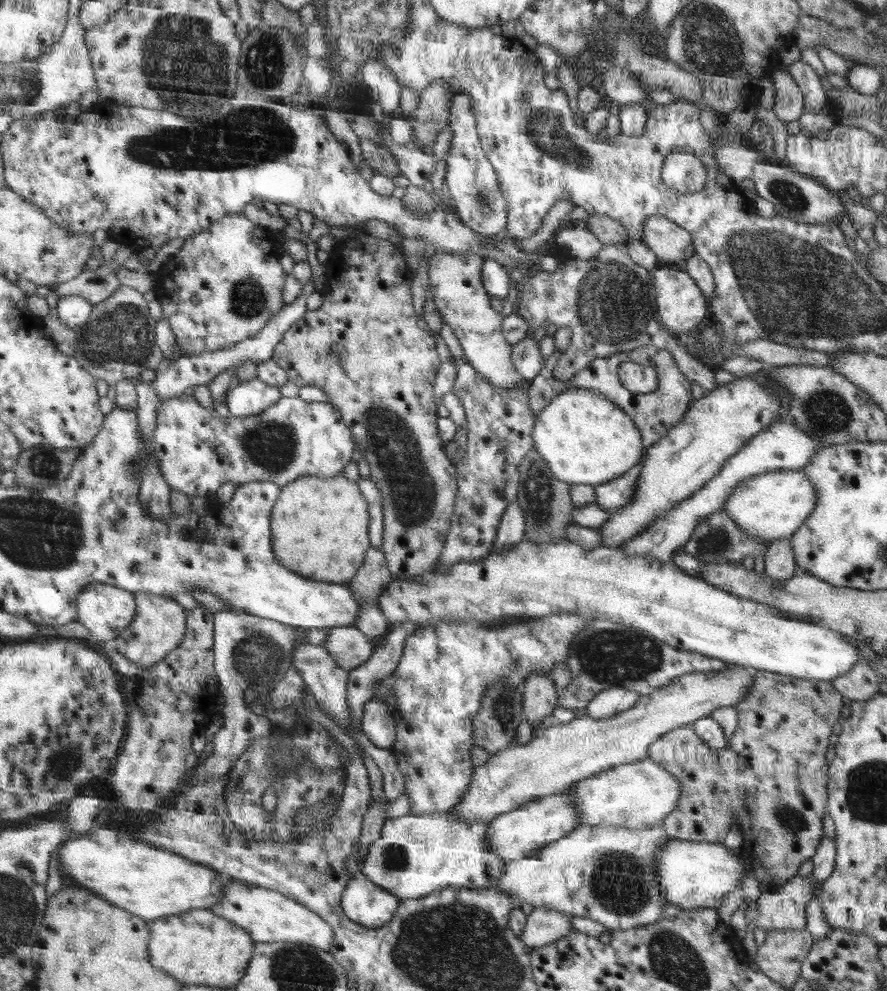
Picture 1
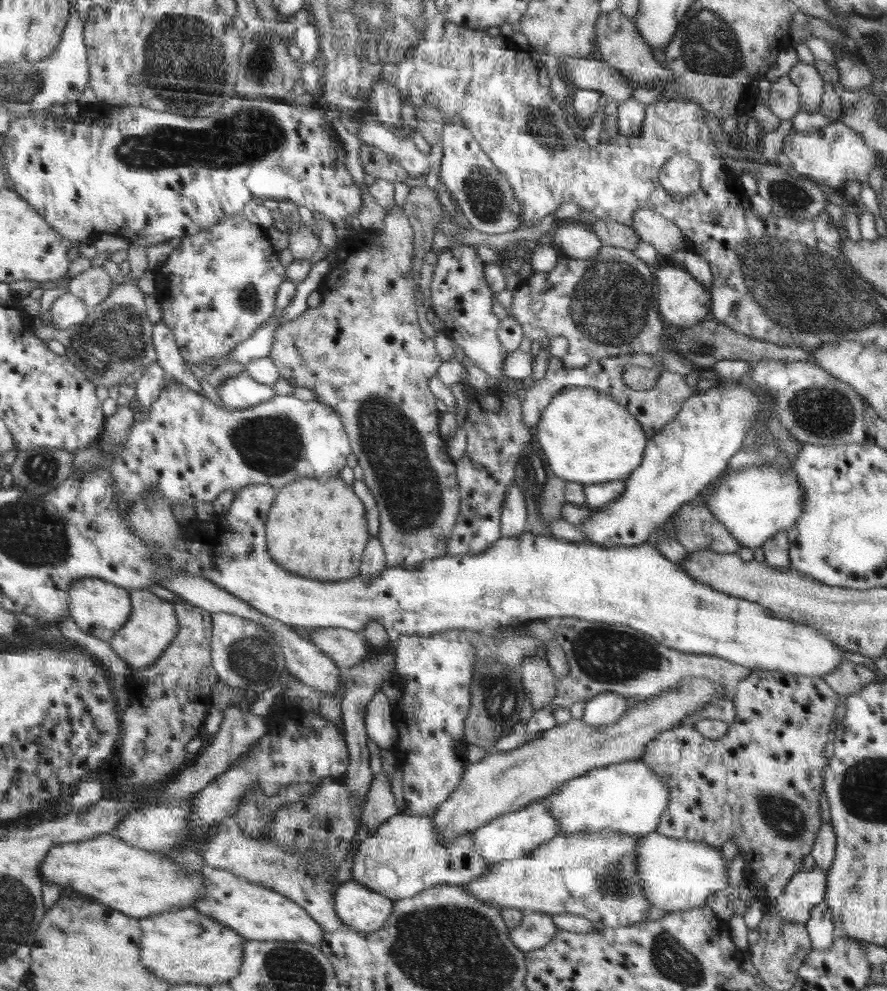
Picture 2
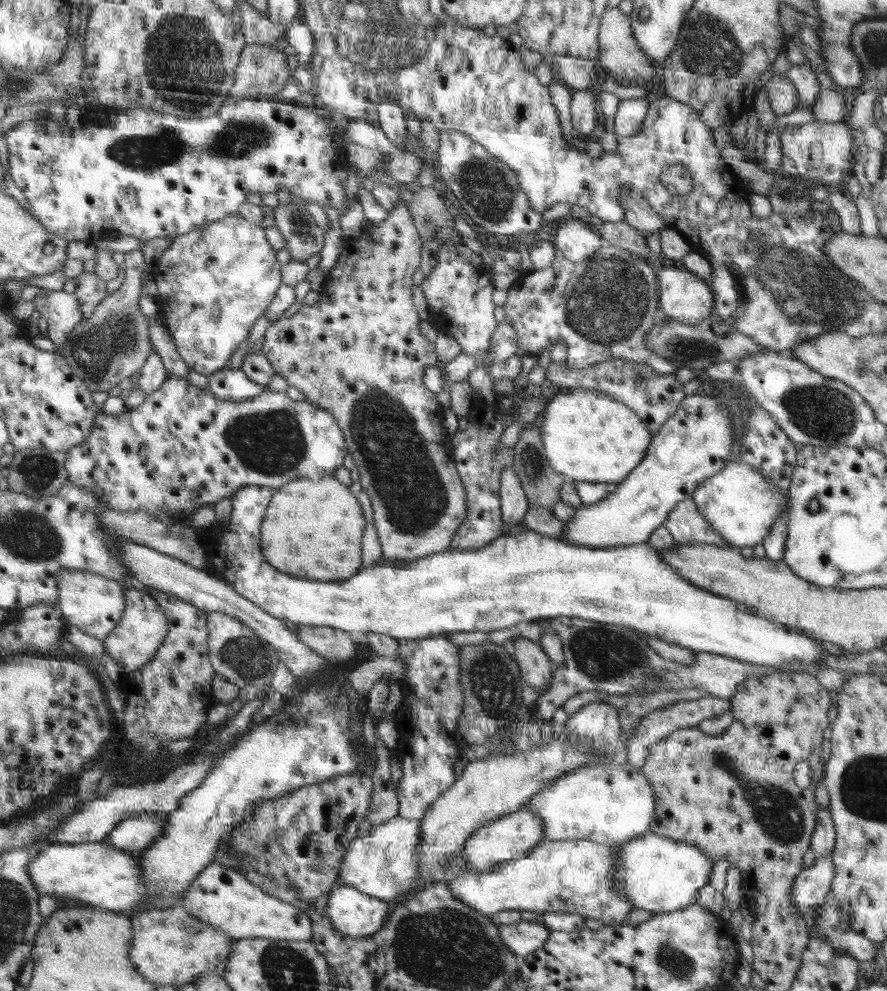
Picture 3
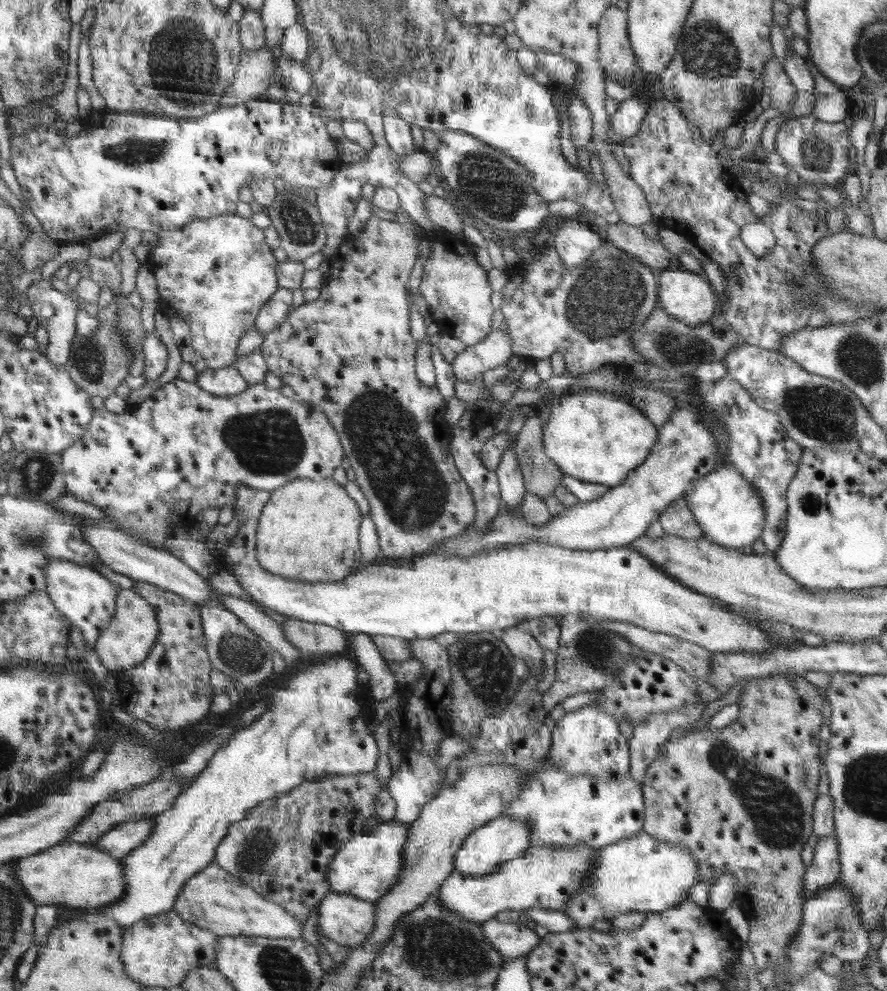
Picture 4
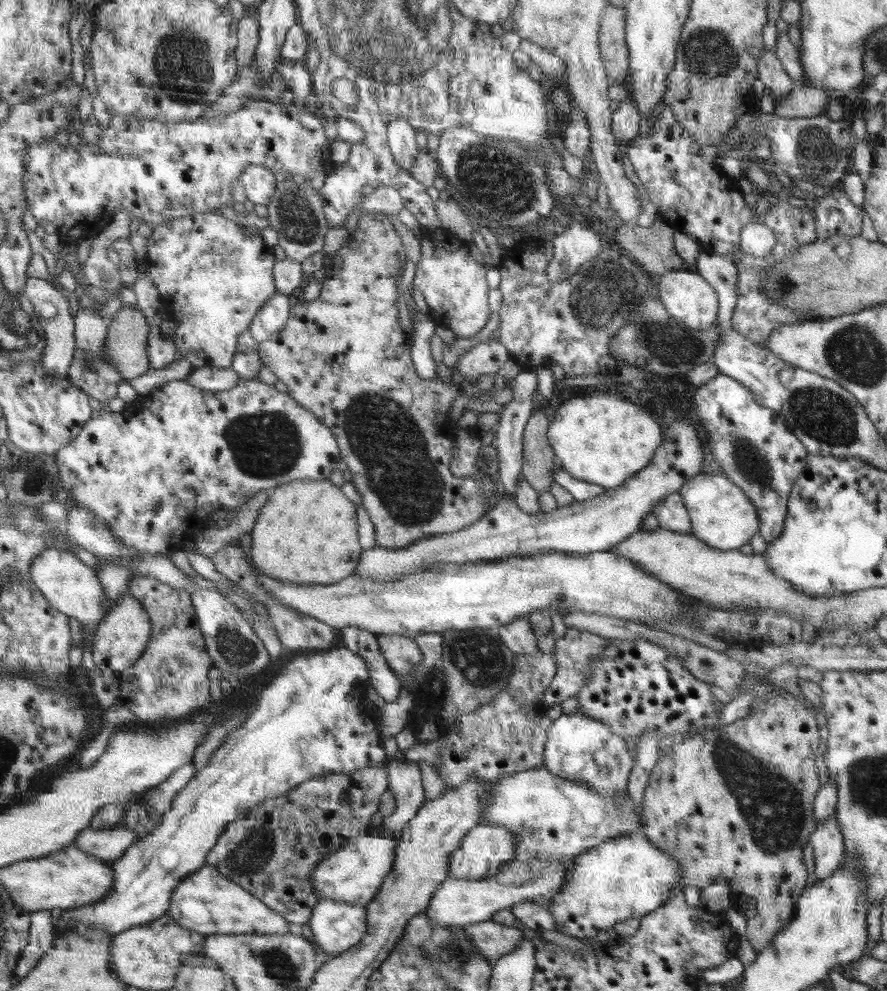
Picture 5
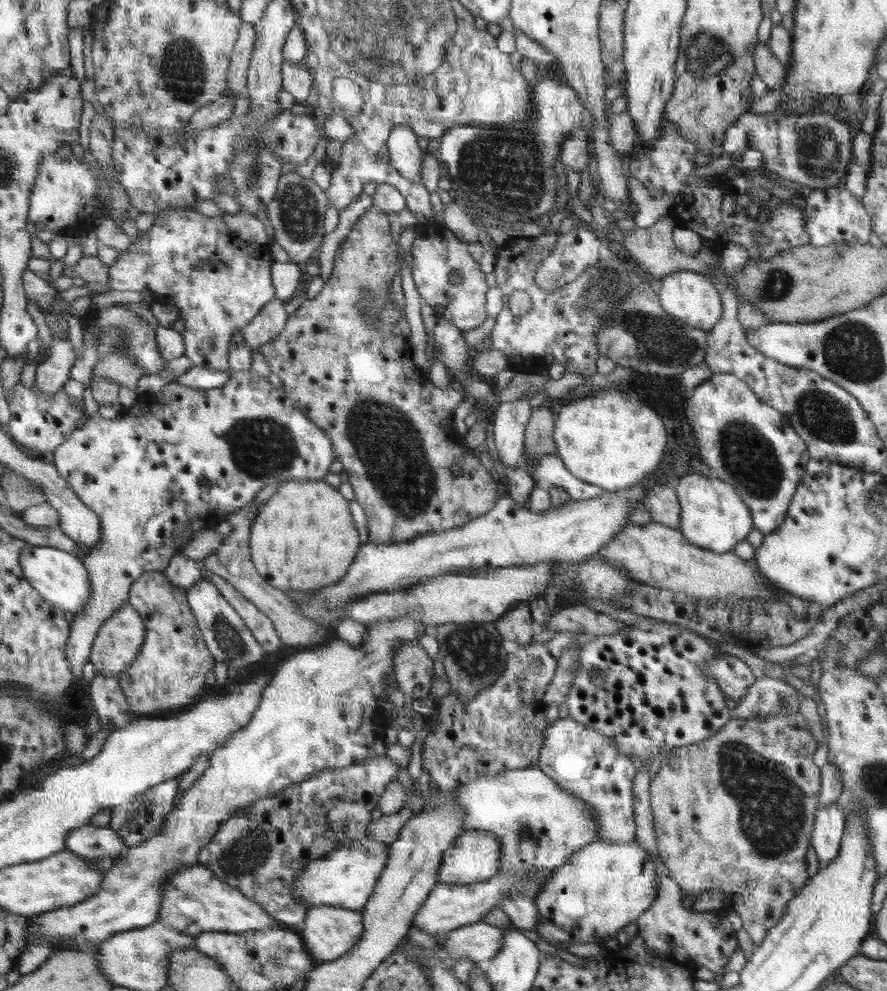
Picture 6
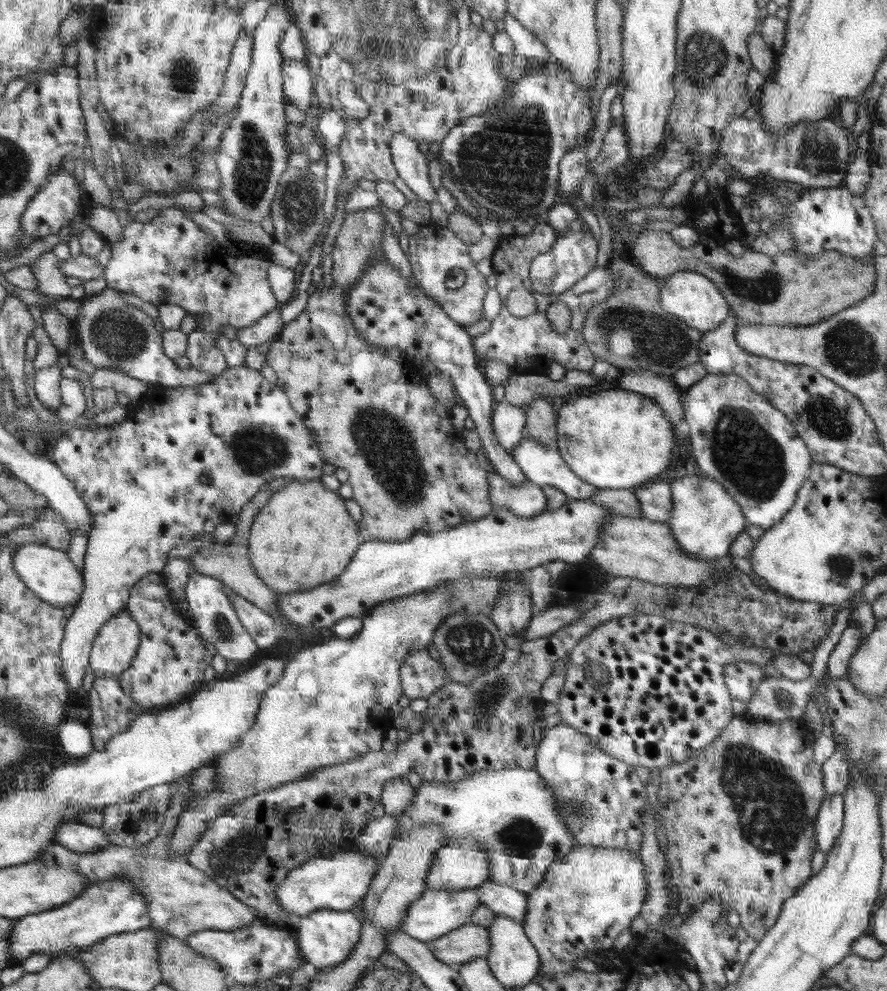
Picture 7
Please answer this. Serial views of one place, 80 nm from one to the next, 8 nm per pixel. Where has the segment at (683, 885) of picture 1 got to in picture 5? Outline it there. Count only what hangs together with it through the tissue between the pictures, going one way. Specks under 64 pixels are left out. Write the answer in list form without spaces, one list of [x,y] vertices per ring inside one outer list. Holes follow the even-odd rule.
[[[642,831],[610,839],[574,858],[572,872],[562,890],[546,907],[560,934],[574,938],[594,938],[596,932],[612,928],[627,918],[642,918],[664,906],[671,888],[681,885],[677,860],[660,850]]]

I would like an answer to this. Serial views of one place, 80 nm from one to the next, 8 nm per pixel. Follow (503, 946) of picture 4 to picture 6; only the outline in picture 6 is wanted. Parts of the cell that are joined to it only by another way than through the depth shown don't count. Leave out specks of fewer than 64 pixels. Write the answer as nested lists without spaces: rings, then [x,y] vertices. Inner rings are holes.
[[[480,920],[446,935],[444,945],[452,958],[472,958],[476,963],[486,964],[502,950],[506,930]]]

